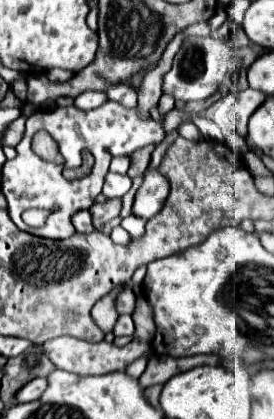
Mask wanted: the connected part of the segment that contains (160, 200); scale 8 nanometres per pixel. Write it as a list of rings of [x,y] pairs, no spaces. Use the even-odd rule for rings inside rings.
[[[156,169],[150,171],[144,177],[144,183],[140,185],[134,205],[132,205],[132,215],[142,217],[142,219],[152,219],[164,205],[166,197],[168,197],[168,181],[166,177],[162,177]]]

